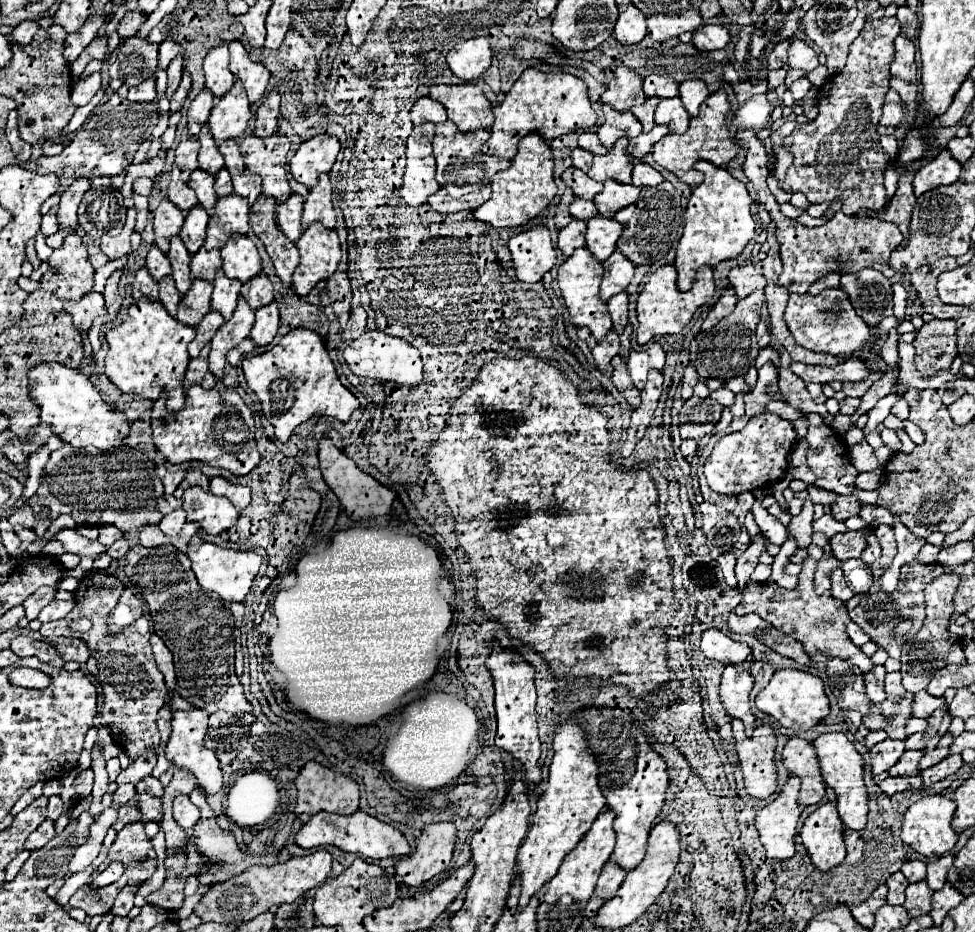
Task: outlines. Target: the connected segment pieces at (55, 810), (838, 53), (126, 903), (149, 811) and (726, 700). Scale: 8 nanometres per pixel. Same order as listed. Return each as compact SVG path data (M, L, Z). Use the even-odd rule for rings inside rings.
M52 795L52 797L48 797L46 817L48 817L48 819L52 819L52 821L56 821L56 819L60 817L60 813L62 813L62 799L60 799L58 795Z
M820 4L808 9L806 15L800 19L800 23L804 27L806 37L810 41L814 41L826 53L826 67L828 67L830 75L834 75L834 73L838 73L844 67L850 43L862 31L866 17L862 13L858 13L858 19L854 19L854 23L850 23L848 27L842 27L836 33L826 33L826 31L820 31L818 23L816 23L818 5Z
M128 885L128 887L124 887L124 889L118 893L118 897L116 897L116 901L114 901L110 913L112 913L112 915L128 915L128 911L134 907L132 899L134 899L136 889L138 889L136 885Z
M138 793L132 799L134 805L140 807L142 811L142 821L162 821L162 799L156 795L148 795L148 793Z
M728 665L722 673L720 683L720 701L726 709L726 713L734 719L740 719L746 727L746 735L752 733L754 715L750 709L750 689L752 689L752 675L746 671L738 671L734 665Z

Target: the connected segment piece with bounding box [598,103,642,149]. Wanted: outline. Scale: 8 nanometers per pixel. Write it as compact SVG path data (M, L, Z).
M608 103L602 105L602 111L604 125L598 127L598 137L606 149L610 149L620 137L636 137L642 133L640 121L632 115L632 111L616 111L608 107Z

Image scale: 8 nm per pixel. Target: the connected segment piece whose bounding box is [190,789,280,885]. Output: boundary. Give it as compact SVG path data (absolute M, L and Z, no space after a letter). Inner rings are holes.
M196 789L194 793L190 793L190 799L192 799L192 803L202 811L200 821L198 821L198 823L194 825L194 829L192 829L192 831L194 831L194 833L192 833L194 843L196 843L196 847L200 847L200 855L204 855L204 859L206 859L208 863L216 863L216 867L208 867L202 874L197 876L199 883L203 885L219 884L226 881L226 879L230 879L230 877L236 875L236 873L246 871L248 867L252 867L252 865L256 865L256 863L258 863L258 865L274 865L274 863L280 861L280 851L264 853L264 855L250 855L250 853L244 853L244 851L236 845L234 835L232 835L230 831L224 831L224 829L218 827L212 809L210 809L210 805L206 803L206 795L202 795L200 789Z

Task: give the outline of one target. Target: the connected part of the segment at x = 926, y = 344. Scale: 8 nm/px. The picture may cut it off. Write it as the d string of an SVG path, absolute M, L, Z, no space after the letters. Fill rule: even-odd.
M932 319L918 329L914 339L916 369L922 375L934 375L942 369L950 369L956 349L956 321L954 319Z

